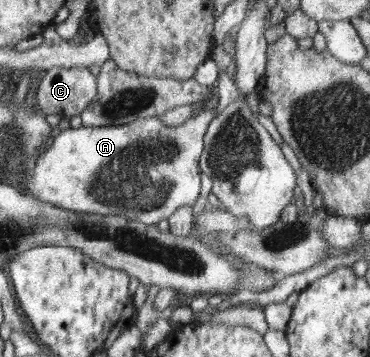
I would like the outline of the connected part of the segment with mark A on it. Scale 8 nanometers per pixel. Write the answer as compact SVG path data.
M200 110L178 126L168 126L162 117L150 116L120 127L82 126L66 129L54 137L54 143L44 150L36 168L24 177L24 191L40 201L48 201L60 209L76 213L124 216L146 225L168 220L180 207L193 206L200 197L198 157L202 157L207 129L213 121L200 119L200 116L204 113L210 115L210 112Z

